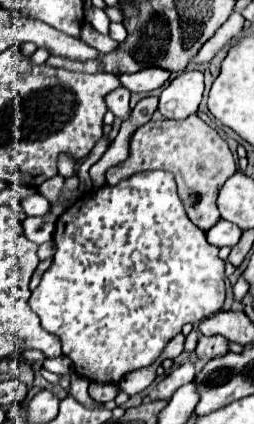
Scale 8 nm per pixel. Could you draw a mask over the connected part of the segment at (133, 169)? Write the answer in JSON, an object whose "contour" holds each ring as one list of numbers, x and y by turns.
{"contour":[[192,114,184,120,150,120,148,124,140,126,130,138,128,158,106,172,106,186,114,186,120,180,130,178,132,174,142,170,172,172,178,184,178,196,184,202,188,218,206,232,220,220,216,196,224,182,236,172,236,162,222,136,212,126,202,122,196,114]]}

